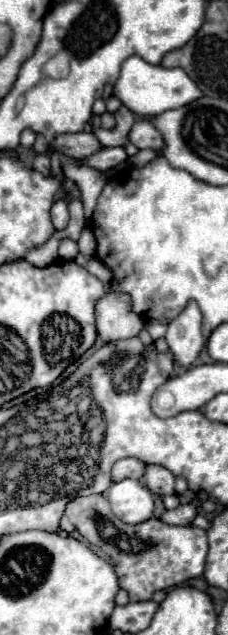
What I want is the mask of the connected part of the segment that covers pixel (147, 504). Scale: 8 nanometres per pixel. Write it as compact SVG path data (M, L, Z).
M139 480L111 484L109 504L113 514L127 524L139 524L153 516L153 494Z

